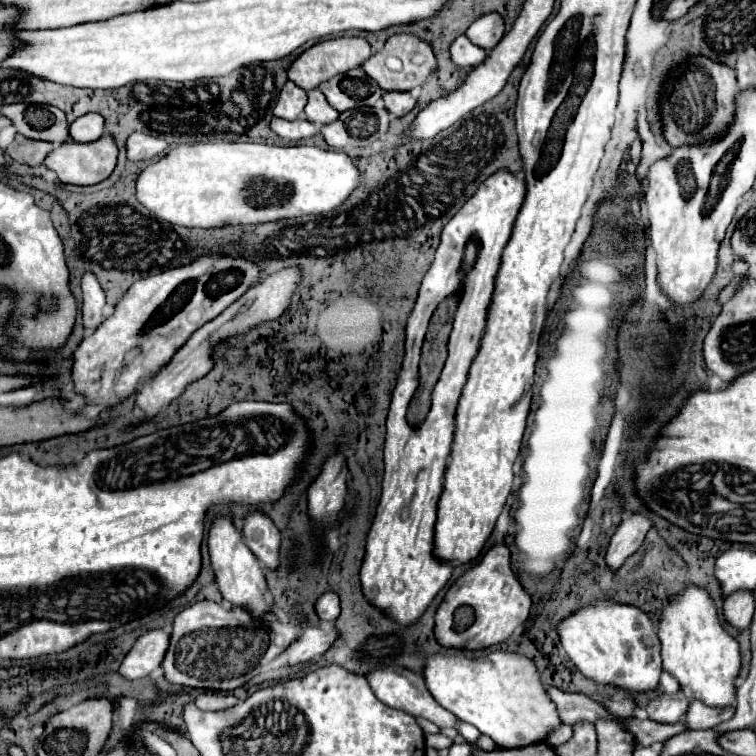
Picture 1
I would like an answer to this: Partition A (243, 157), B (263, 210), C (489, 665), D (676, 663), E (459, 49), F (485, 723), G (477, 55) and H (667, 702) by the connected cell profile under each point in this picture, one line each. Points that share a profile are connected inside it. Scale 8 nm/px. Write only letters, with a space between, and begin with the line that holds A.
A B
C F
D
E G
H

